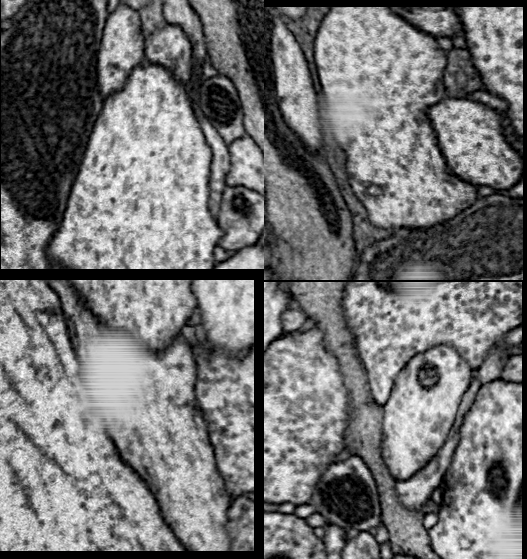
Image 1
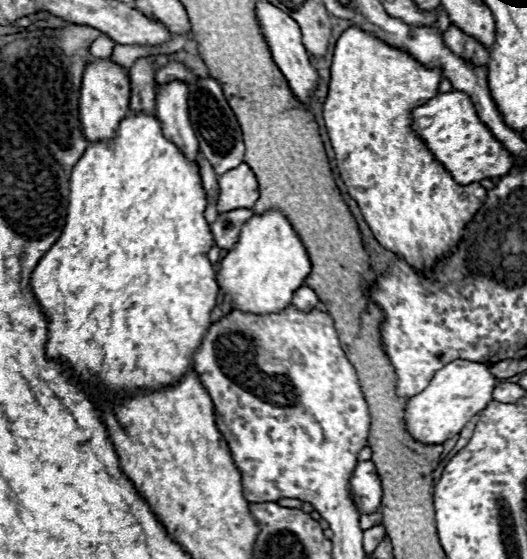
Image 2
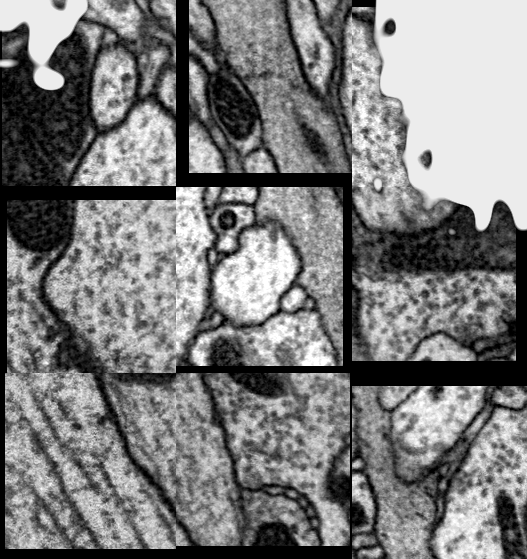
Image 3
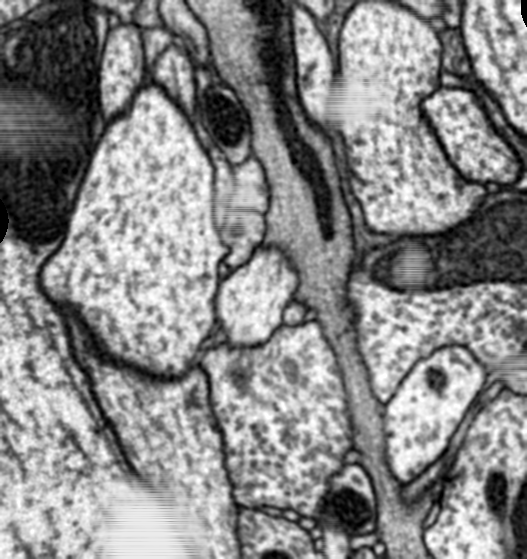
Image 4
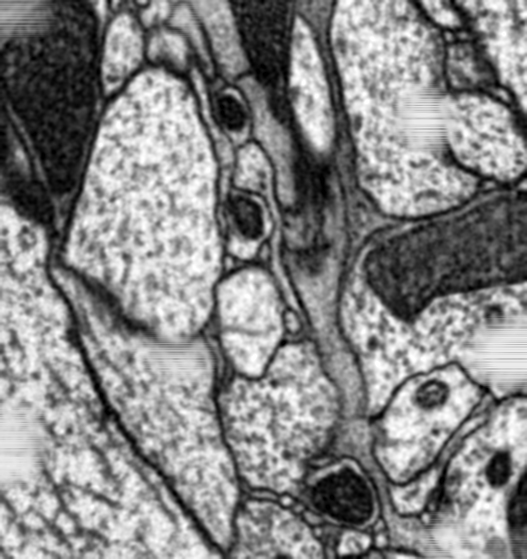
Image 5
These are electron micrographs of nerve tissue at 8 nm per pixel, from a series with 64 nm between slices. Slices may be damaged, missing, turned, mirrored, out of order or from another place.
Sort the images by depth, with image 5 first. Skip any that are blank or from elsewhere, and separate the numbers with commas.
5, 1, 4, 3, 2

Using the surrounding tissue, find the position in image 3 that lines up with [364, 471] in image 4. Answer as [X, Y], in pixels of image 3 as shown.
[364, 477]

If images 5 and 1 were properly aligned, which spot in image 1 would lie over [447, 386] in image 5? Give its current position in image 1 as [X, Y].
[439, 371]

